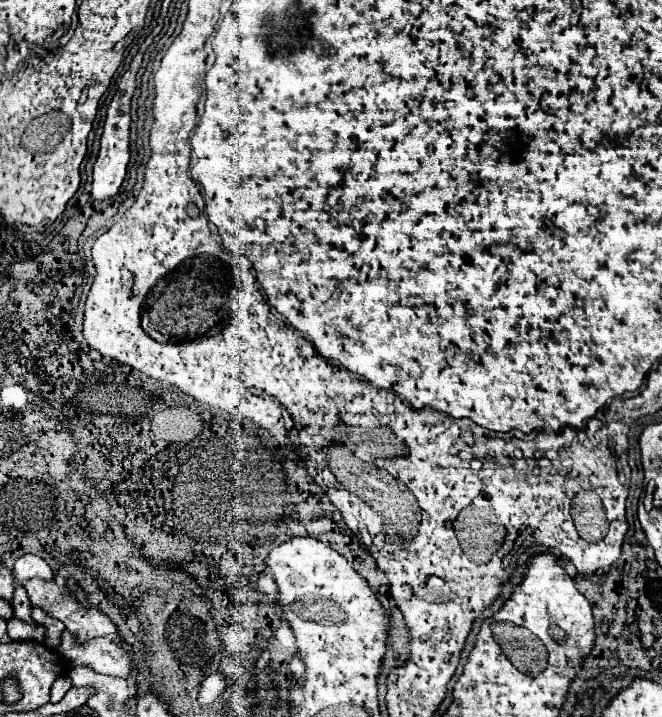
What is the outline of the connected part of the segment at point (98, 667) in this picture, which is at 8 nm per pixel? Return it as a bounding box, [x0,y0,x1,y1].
[57,630,133,678]

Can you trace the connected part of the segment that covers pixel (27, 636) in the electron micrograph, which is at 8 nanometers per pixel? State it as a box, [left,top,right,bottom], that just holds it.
[7,618,45,642]

